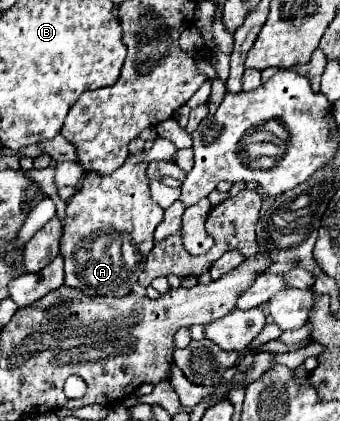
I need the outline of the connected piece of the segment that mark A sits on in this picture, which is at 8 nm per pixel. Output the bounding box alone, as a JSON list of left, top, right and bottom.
[60,152,164,296]

